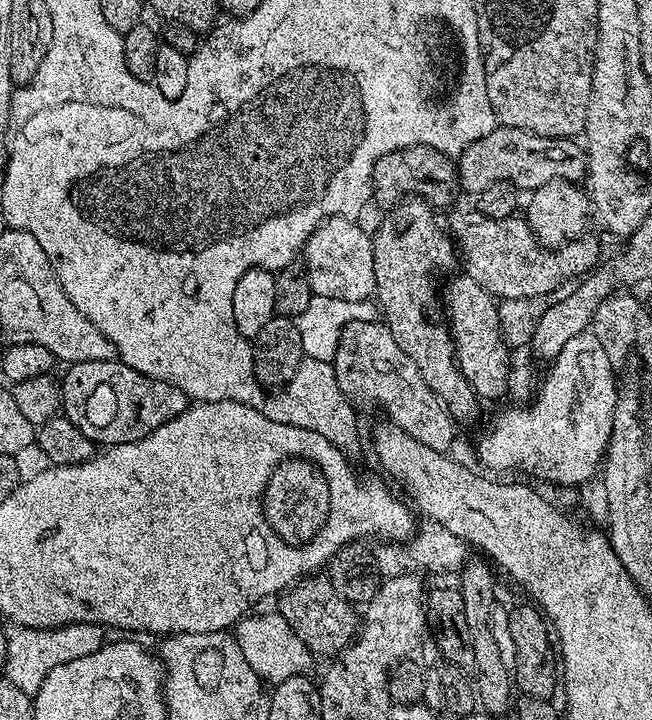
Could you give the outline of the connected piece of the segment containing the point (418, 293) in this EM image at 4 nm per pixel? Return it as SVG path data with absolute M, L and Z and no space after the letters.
M404 198L387 209L384 221L371 233L372 249L374 250L374 282L375 299L380 299L380 308L384 311L383 323L388 325L390 334L394 334L394 342L402 346L406 358L418 366L418 374L426 378L426 386L434 390L452 415L453 421L472 420L476 416L478 397L473 392L470 382L460 372L456 364L456 347L452 341L452 329L448 327L445 309L438 299L436 276L443 272L452 274L458 268L458 249L449 233L436 221L437 209L427 204L422 198Z

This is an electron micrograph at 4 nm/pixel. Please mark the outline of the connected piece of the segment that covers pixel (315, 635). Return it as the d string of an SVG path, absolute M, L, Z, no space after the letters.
M308 574L296 581L291 588L279 593L278 610L288 625L302 638L313 657L335 658L355 641L358 635L358 612L349 600L342 598L338 590L324 574Z

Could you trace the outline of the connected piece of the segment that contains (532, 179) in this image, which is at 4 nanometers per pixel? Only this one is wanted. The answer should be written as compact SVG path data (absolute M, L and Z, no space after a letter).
M497 126L490 134L486 134L486 138L478 138L478 142L466 146L464 152L460 153L458 157L460 187L465 193L468 191L470 194L477 194L485 190L486 186L503 180L509 180L518 190L524 190L524 188L535 190L551 180L583 181L588 170L588 157L585 149L576 143L577 141L572 138L539 136L526 130Z

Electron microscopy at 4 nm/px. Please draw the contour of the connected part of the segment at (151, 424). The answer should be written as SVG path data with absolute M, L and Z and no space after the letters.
M117 358L78 362L67 369L60 385L62 415L96 446L125 444L146 438L158 426L178 418L190 406L188 395L170 382L162 382L126 366Z

